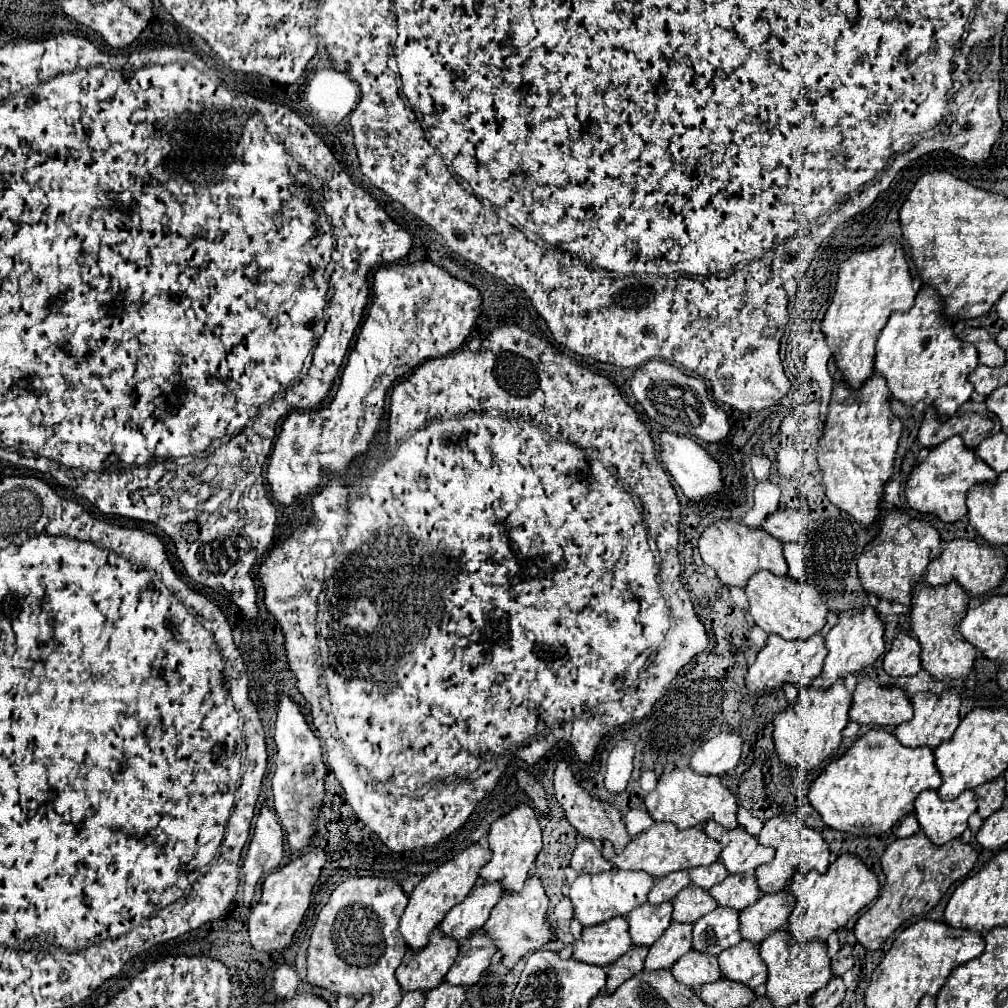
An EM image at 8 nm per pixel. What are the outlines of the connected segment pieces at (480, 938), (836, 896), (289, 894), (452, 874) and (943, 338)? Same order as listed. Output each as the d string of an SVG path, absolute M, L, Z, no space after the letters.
M483 930L475 932L475 936L471 938L473 940L467 940L467 944L461 944L455 962L445 976L451 986L467 988L477 984L495 954L495 948L491 948L491 940L483 936Z
M843 854L839 856L825 874L819 874L815 870L807 872L805 878L801 880L801 884L793 884L793 894L795 894L795 908L789 916L789 934L799 942L799 944L807 944L811 940L819 940L819 942L827 942L827 938L837 932L839 928L843 928L847 924L849 918L853 918L859 910L863 910L867 904L871 904L871 900L877 896L879 892L879 882L877 876L853 854Z
M313 848L309 854L293 860L285 868L279 868L275 870L275 874L269 874L265 878L261 902L251 910L251 916L247 920L249 942L257 952L275 954L275 952L285 950L291 944L291 938L309 908L311 892L313 892L315 882L319 880L325 860L327 860L325 852L321 848Z
M473 844L467 850L463 850L461 854L457 854L451 862L439 866L435 872L431 872L429 876L425 876L419 886L411 892L409 896L409 904L401 916L399 922L399 932L407 944L409 950L419 952L429 944L429 934L431 930L441 924L441 920L445 918L445 914L457 906L459 902L463 902L467 898L467 894L471 892L471 888L475 886L477 878L479 878L479 870L489 862L491 854L485 846Z
M921 288L915 306L909 312L895 312L895 316L889 318L887 326L877 336L875 372L887 380L889 392L895 400L905 406L917 406L919 402L927 406L931 404L943 422L973 394L973 386L967 378L977 368L977 352L971 344L963 344L955 336L951 324L943 324L943 320L935 316L935 308L939 308L935 296Z

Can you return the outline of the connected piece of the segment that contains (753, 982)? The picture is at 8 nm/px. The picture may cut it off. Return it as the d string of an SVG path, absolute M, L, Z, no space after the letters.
M743 942L727 952L721 952L719 968L727 980L741 982L751 990L765 984L767 978L767 966L759 960L759 948L751 948L751 944Z

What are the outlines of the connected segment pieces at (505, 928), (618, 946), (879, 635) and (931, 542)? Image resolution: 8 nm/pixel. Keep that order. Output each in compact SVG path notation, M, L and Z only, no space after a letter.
M537 876L527 878L527 884L523 886L523 890L515 892L515 896L501 896L497 906L491 910L491 916L485 922L483 930L493 940L495 948L501 952L501 962L507 970L513 970L517 960L523 958L527 952L539 950L547 942L555 940L551 924L547 920L547 910L549 910L549 898Z
M625 918L607 920L607 924L599 924L595 928L583 928L581 940L573 944L573 960L607 966L621 958L631 948L631 938L627 936Z
M867 606L861 612L853 612L853 616L849 616L849 612L843 612L839 616L839 624L833 626L829 630L829 634L825 636L825 646L829 650L825 664L823 664L823 672L821 672L821 690L831 688L837 680L847 678L849 674L859 674L863 672L869 664L873 664L883 652L885 652L885 642L883 642L883 632L885 626L881 622L881 618L877 616L877 612Z
M887 510L883 516L881 532L873 538L869 546L865 546L859 556L859 580L867 594L875 594L877 598L885 598L889 602L899 602L903 606L911 606L913 584L921 580L927 570L927 564L935 560L941 552L939 532L923 520L911 518L901 510Z

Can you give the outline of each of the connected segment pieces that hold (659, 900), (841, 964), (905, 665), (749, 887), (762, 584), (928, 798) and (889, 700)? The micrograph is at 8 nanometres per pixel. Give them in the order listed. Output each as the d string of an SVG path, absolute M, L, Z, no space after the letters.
M673 872L671 876L665 876L663 880L657 880L653 890L649 892L649 904L663 904L671 902L685 886L689 886L689 874L687 872Z
M841 948L833 958L831 958L831 972L835 976L843 976L847 970L851 970L853 966L853 956L851 956L851 948Z
M899 634L883 658L883 670L893 676L915 676L921 670L921 646L911 634Z
M727 876L727 880L711 888L709 894L719 906L739 912L753 906L761 898L759 888L755 888L755 876Z
M757 572L751 576L745 594L749 598L749 614L759 628L767 634L779 634L785 640L807 640L813 634L821 632L827 624L827 604L821 600L819 592L811 584L799 584L791 576L779 580L779 576L771 576L771 572Z
M927 790L921 792L915 800L917 822L935 846L943 846L945 842L959 838L975 810L977 802L973 792L963 792L963 796L957 796L951 802L943 802L935 790Z
M863 678L853 694L849 720L869 726L899 726L913 718L913 706L899 688Z

